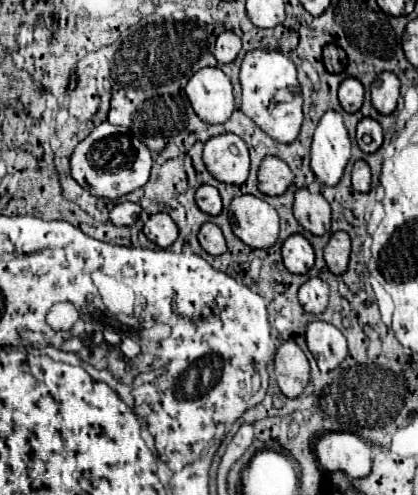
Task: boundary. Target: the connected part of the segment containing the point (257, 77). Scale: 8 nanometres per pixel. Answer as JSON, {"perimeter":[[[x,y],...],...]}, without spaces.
{"perimeter":[[[249,51],[241,65],[241,111],[269,137],[279,143],[293,143],[299,135],[303,113],[301,113],[301,93],[297,81],[295,65],[279,51]]]}

